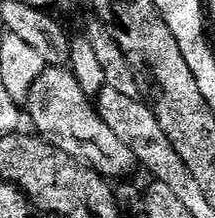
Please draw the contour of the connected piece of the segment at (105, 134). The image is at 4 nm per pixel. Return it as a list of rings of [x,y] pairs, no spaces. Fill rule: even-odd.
[[[49,67],[33,83],[33,91],[29,91],[29,99],[25,113],[31,116],[34,132],[45,138],[53,147],[65,151],[65,155],[73,155],[89,168],[96,169],[108,179],[123,179],[137,162],[133,151],[121,141],[120,136],[101,119],[96,102],[81,91],[81,83],[67,67]]]

